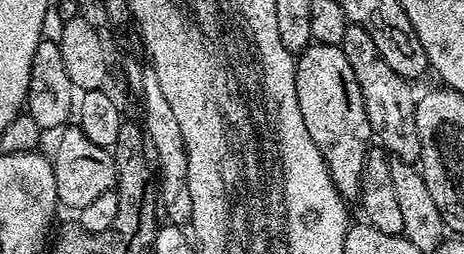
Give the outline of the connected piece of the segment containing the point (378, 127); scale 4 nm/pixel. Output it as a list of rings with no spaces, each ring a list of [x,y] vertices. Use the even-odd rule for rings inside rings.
[[[348,24],[341,48],[345,51],[345,59],[349,59],[349,67],[353,67],[353,75],[357,75],[357,87],[361,87],[361,95],[365,99],[365,115],[369,119],[374,140],[392,158],[418,162],[421,155],[421,139],[417,135],[417,119],[415,118],[415,102],[417,93],[410,89],[408,78],[397,75],[385,59],[381,59],[381,51],[369,39],[369,31]]]

